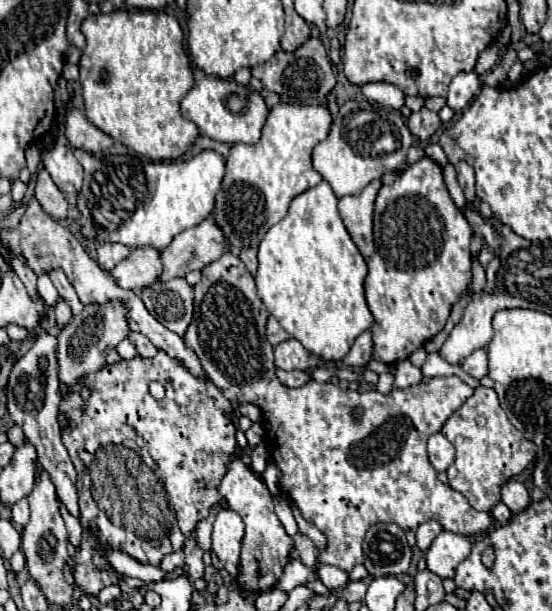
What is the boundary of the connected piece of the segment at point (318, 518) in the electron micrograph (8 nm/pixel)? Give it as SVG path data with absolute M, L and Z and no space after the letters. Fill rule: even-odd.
M226 252L222 258L204 266L202 280L194 286L194 322L188 326L184 342L196 352L208 378L230 402L252 402L262 410L268 452L280 470L280 492L286 494L300 508L302 516L328 538L328 548L318 554L318 562L342 570L352 570L356 564L362 564L364 534L376 522L394 522L402 530L416 530L422 522L436 520L444 530L468 538L490 530L492 516L472 510L464 494L442 484L426 454L428 436L440 432L448 416L472 396L474 390L466 382L458 376L444 376L404 390L394 388L390 394L380 394L376 390L360 394L342 390L330 382L320 384L314 380L302 388L286 388L274 374L274 350L266 340L266 318L268 312L256 296L254 276L238 256ZM354 408L362 410L360 420L352 418Z

